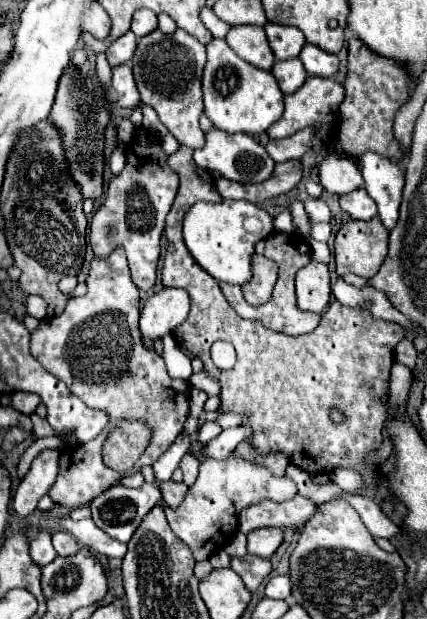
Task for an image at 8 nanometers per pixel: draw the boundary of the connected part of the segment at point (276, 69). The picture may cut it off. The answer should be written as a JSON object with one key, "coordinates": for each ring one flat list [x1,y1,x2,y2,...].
{"coordinates":[[298,58,274,62,272,74,274,74,274,78,276,78,282,94,292,94,292,92,296,92,296,90,304,84,304,80,306,80,306,76,308,76]]}

